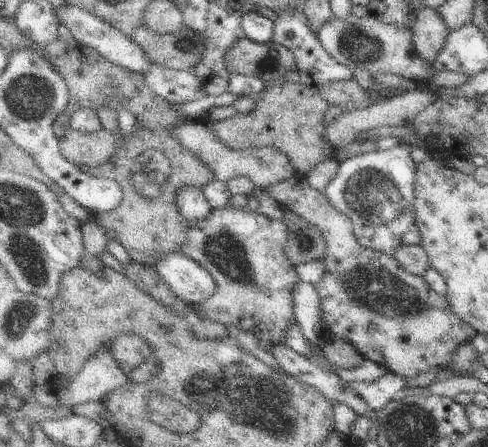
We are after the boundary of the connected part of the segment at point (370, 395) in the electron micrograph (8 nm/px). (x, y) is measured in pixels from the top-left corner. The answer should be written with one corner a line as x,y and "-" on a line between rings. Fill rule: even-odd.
389,371
375,382
347,382
348,388
356,389
374,412
382,412
393,400
400,397
408,385
406,377

